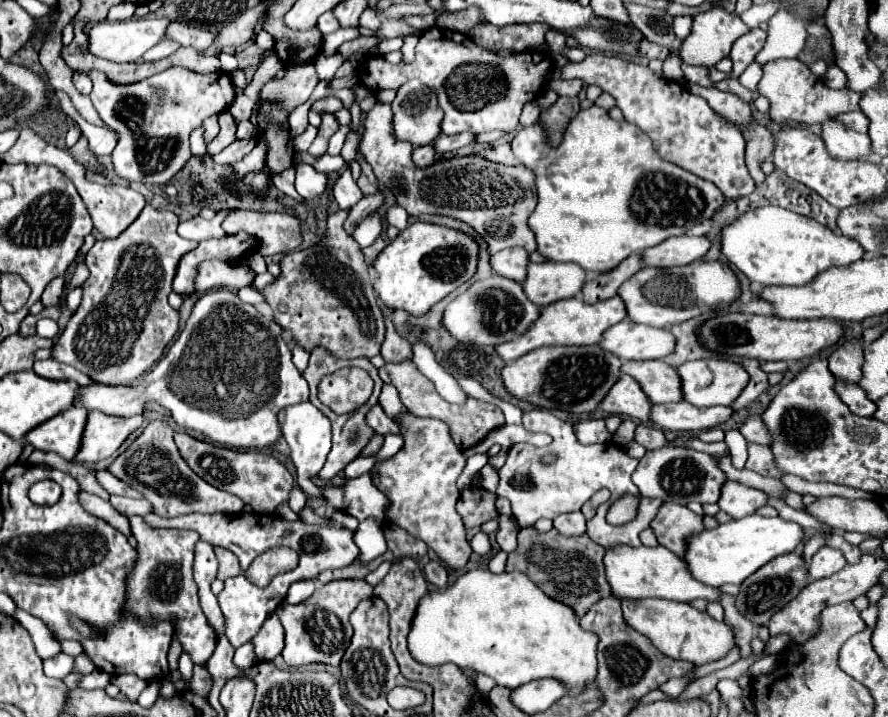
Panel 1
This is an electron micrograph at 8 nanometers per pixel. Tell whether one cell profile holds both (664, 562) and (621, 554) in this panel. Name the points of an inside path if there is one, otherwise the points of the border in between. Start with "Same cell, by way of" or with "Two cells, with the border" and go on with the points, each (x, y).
Same cell, by way of (662, 561)

